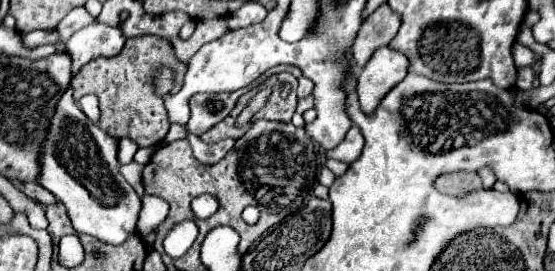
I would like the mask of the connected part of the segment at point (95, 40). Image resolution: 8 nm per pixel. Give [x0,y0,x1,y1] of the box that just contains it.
[66,21,126,77]

